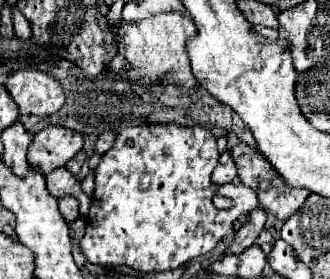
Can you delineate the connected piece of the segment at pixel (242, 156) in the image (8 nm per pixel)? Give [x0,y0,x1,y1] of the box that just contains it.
[232,142,310,220]

